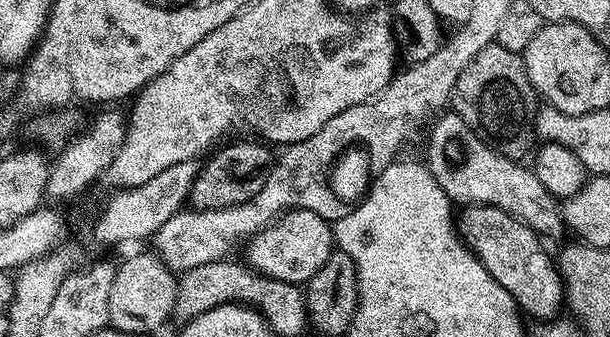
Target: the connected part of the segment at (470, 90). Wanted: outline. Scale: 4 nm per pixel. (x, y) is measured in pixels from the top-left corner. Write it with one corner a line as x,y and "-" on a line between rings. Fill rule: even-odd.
491,44
476,52
472,62
464,68
464,72
460,72
450,93
449,105
453,113
458,114
460,120
464,120
464,124
468,124
468,128
472,128
472,132
476,132
476,136
480,136
480,140
487,142
493,150
498,150
504,156
515,160
525,159
525,154
527,153
527,157
531,153
530,141
535,141
536,138
534,115
540,109
540,96
534,91
532,80
528,80
528,72
522,62
521,53
508,51
497,44

